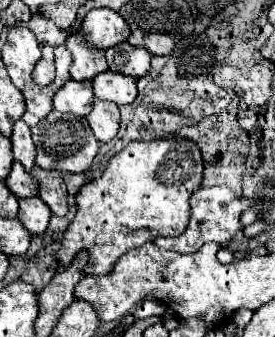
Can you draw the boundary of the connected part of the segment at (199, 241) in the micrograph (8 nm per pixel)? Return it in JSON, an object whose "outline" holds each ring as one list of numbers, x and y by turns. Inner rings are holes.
{"outline":[[218,185,218,187,196,189,190,197,190,205,192,205,192,217,190,217,186,231,180,237,156,237,156,243,160,247,172,249,176,253,194,253,204,243,226,245,236,235,236,231,242,231,240,215,244,209,250,207,250,201,246,197,236,197,230,187]]}

